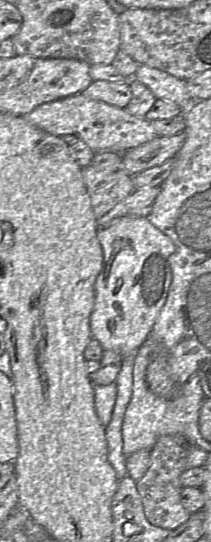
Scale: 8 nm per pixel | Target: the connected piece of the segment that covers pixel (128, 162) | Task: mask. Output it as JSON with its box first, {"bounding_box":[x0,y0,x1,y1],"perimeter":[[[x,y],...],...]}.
{"bounding_box":[121,132,185,176],"perimeter":[[[185,132],[174,136],[156,137],[137,147],[131,148],[121,154],[122,167],[130,176],[161,165],[174,158],[185,142]]]}

